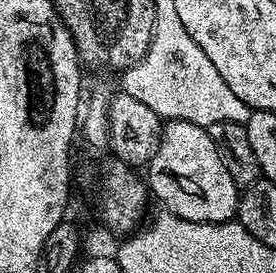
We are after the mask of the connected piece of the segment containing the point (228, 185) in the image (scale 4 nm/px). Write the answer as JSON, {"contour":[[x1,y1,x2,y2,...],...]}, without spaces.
{"contour":[[168,121,158,137,157,152,145,167,150,193,163,201,162,209,190,222,230,222,239,213,241,187,225,172,206,129,188,122]]}

